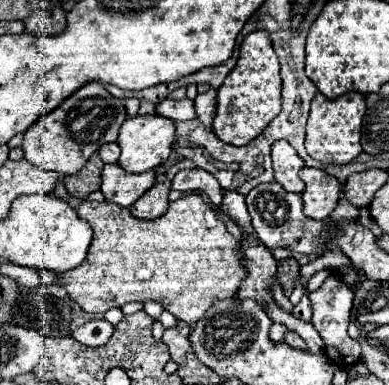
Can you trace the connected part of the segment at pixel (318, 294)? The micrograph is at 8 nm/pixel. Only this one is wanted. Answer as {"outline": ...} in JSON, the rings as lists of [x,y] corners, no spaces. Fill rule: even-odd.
{"outline":[[[331,273],[325,283],[309,293],[309,299],[311,299],[311,307],[313,307],[313,319],[311,323],[315,325],[315,329],[319,331],[323,343],[325,343],[325,353],[327,357],[339,365],[339,367],[349,367],[349,365],[355,365],[361,357],[361,347],[355,339],[349,337],[347,333],[347,327],[349,327],[349,319],[351,319],[351,307],[353,307],[353,287],[347,285],[341,275],[337,273]]]}

